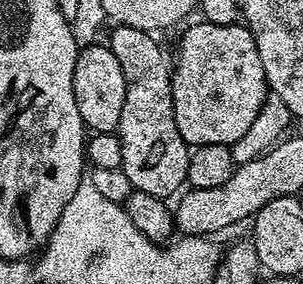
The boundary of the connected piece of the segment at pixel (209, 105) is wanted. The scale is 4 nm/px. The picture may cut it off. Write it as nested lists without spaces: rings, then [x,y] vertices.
[[[198,23],[186,25],[188,28],[179,40],[179,53],[173,56],[171,93],[177,130],[181,130],[181,138],[188,146],[230,146],[242,138],[249,126],[253,126],[253,118],[257,118],[267,100],[269,89],[265,66],[261,66],[257,42],[246,23],[229,26]]]

